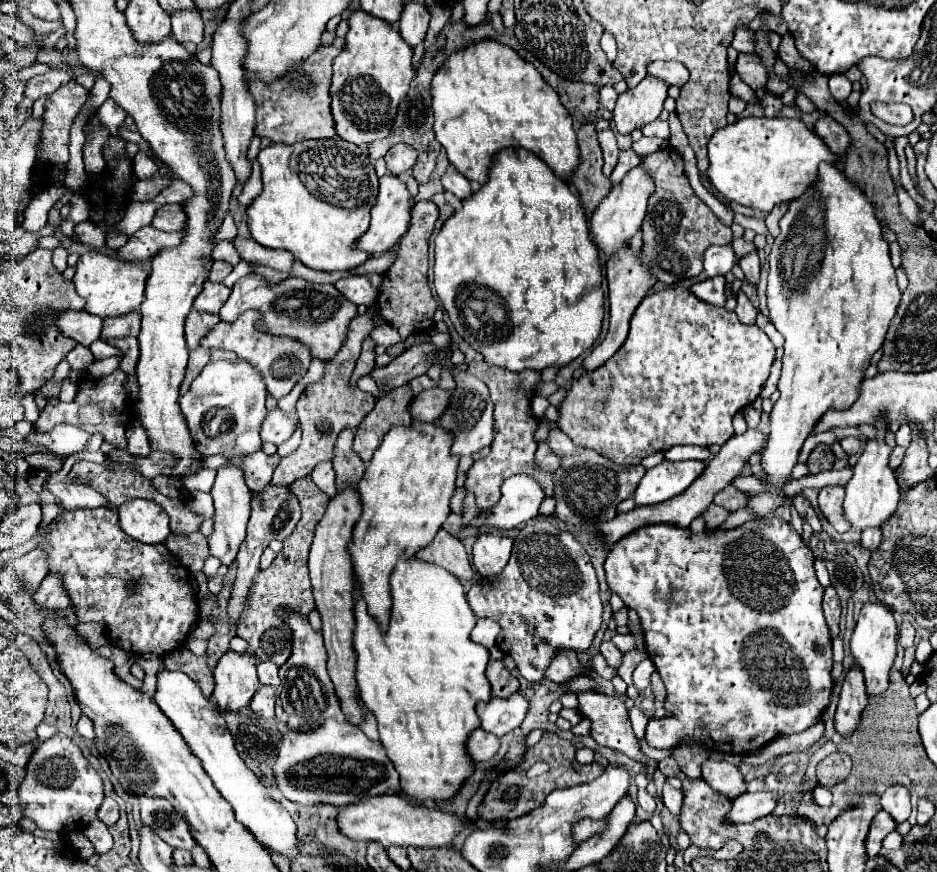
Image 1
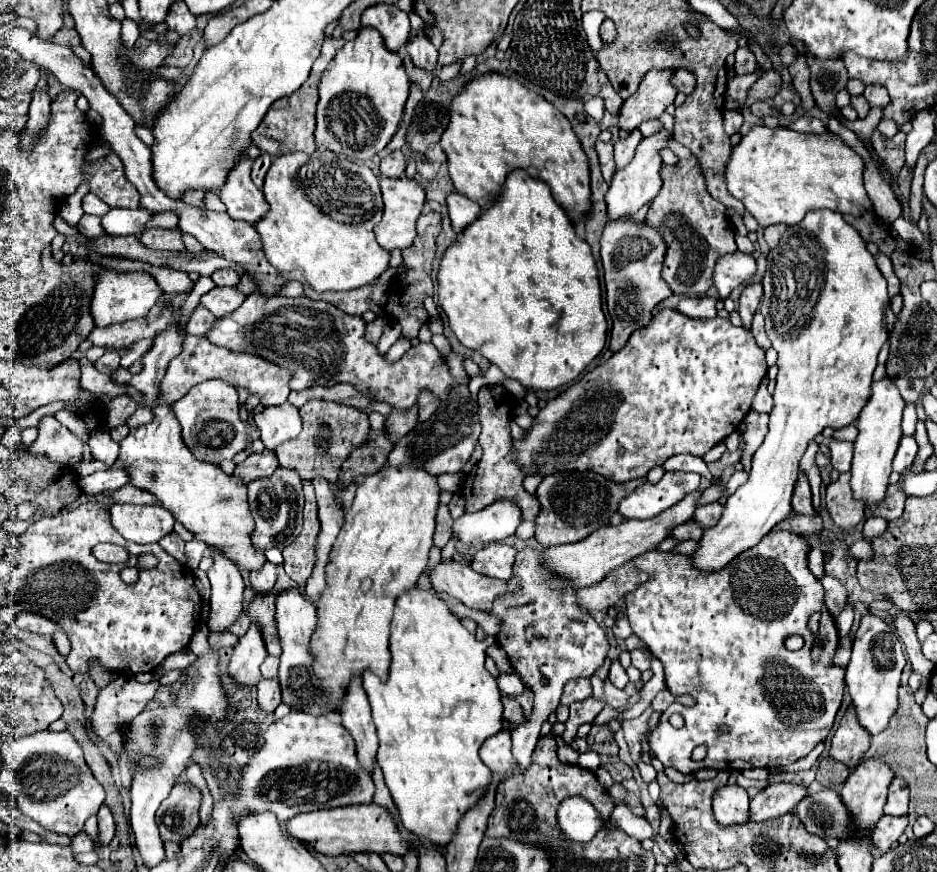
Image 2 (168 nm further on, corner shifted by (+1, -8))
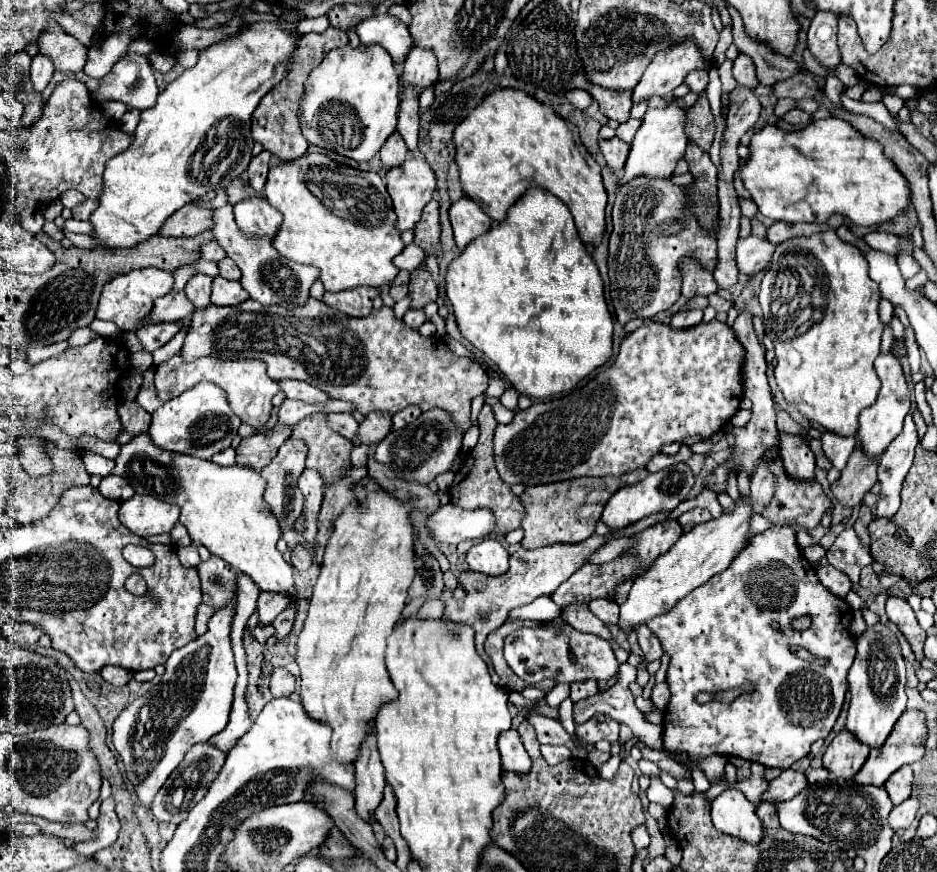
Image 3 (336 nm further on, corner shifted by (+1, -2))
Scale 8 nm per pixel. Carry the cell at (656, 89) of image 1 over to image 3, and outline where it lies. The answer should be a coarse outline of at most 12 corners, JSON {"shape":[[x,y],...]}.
{"shape":[[691,37],[657,51],[633,101],[671,97],[707,59]]}

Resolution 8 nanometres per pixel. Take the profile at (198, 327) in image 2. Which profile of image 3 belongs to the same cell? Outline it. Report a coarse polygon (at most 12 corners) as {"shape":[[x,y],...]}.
{"shape":[[197,273],[185,293],[203,309],[211,303],[213,277]]}

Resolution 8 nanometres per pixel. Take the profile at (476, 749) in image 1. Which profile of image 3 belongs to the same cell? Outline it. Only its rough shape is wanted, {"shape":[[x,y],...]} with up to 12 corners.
{"shape":[[515,729],[499,735],[503,769],[531,771],[531,759]]}

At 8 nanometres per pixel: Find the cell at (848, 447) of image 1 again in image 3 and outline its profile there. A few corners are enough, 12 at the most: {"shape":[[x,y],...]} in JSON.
{"shape":[[827,431],[823,451],[841,471],[853,453],[855,437]]}

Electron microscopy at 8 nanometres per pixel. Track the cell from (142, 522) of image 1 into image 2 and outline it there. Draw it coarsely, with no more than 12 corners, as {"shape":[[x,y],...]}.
{"shape":[[115,503],[111,523],[129,543],[157,543],[175,517],[161,505]]}

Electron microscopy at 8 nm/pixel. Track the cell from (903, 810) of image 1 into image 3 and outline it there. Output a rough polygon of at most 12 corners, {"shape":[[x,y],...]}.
{"shape":[[903,765],[887,779],[891,801],[899,805],[911,795],[913,771]]}

